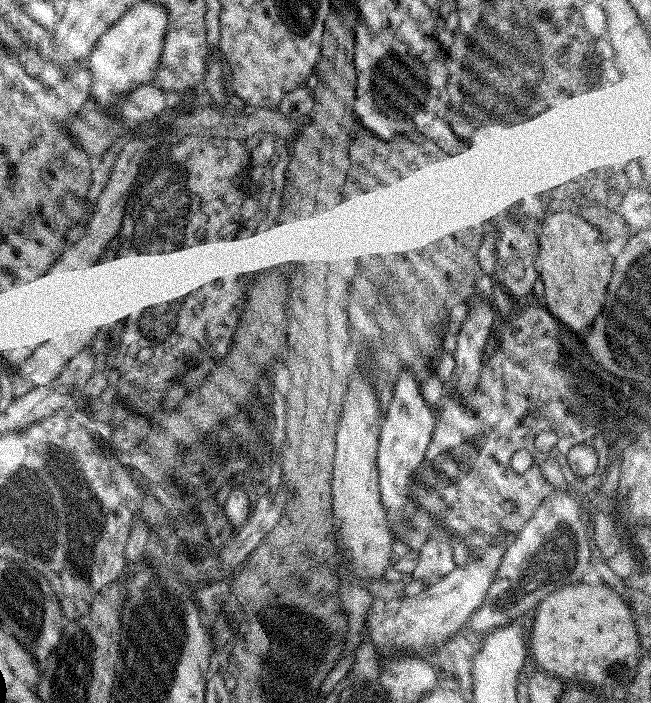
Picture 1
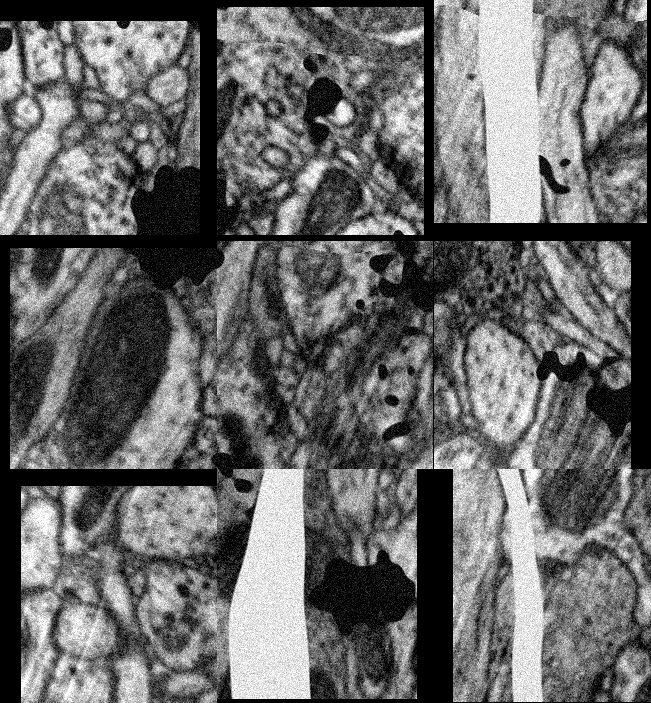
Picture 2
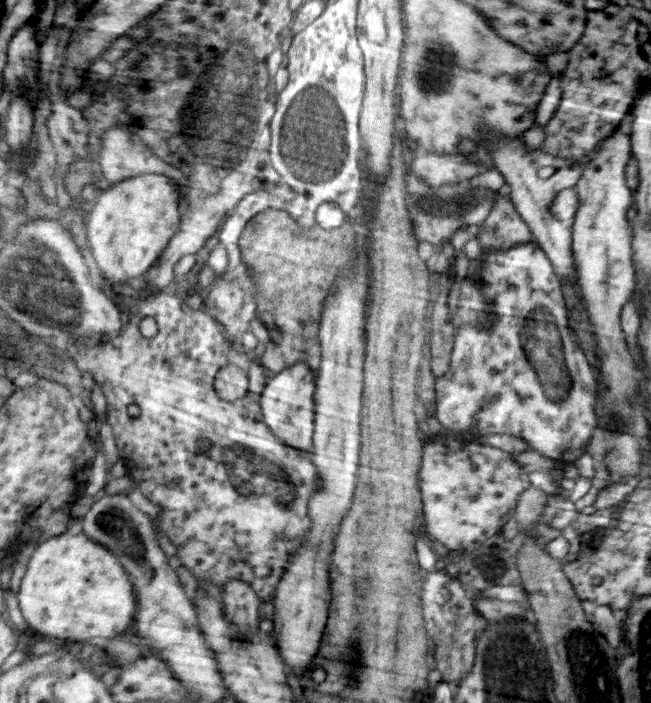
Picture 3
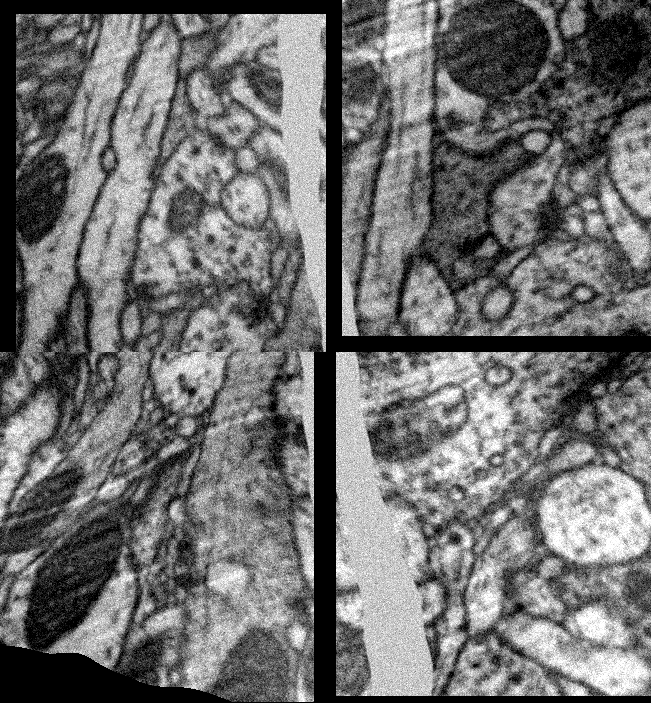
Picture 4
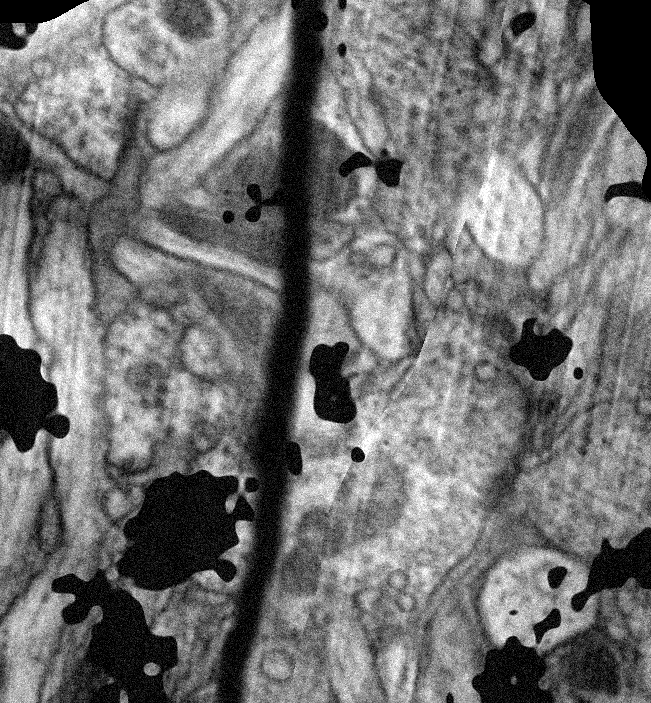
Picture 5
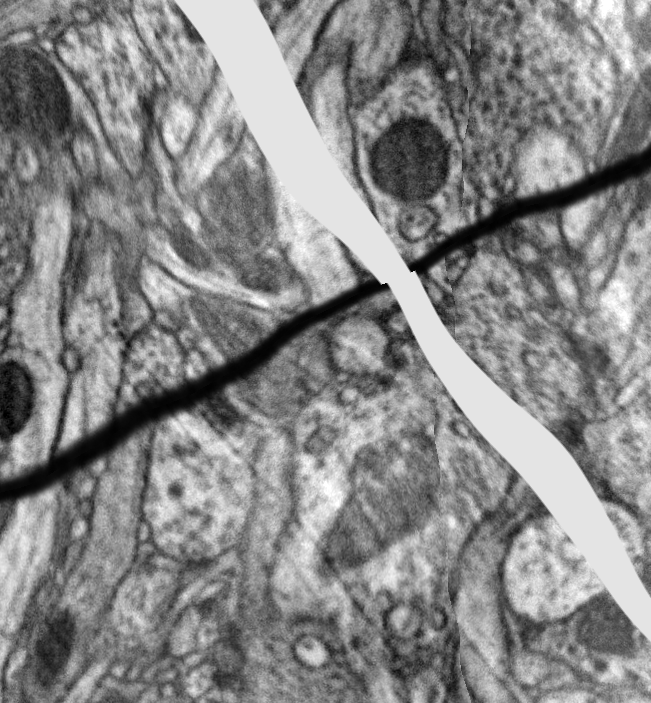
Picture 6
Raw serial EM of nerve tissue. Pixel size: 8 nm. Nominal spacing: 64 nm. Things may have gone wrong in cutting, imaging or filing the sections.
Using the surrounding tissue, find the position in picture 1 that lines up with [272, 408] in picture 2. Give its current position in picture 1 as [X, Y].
[111, 466]

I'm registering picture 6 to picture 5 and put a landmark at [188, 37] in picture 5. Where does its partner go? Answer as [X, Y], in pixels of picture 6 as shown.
[188, 35]

